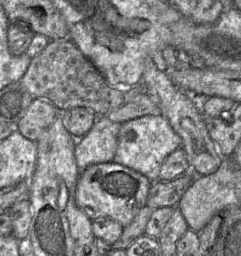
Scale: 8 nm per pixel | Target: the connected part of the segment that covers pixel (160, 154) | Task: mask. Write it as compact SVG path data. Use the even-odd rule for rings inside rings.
M162 114L145 115L123 123L102 116L96 119L86 135L77 139L74 156L80 172L93 164L114 161L141 173L151 182L156 182L159 181L160 169L165 159L180 147L182 147L181 137ZM130 131L135 133L133 140L126 137Z

